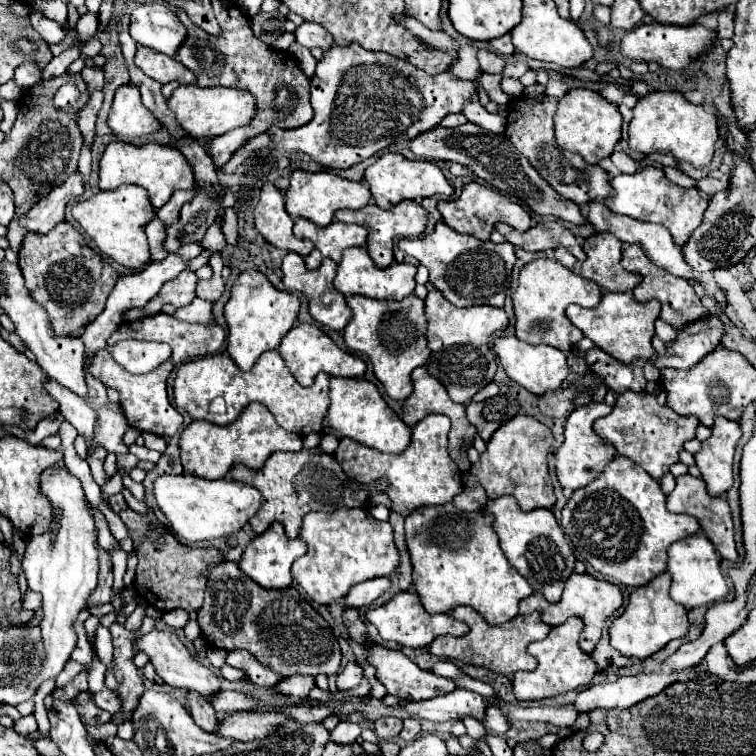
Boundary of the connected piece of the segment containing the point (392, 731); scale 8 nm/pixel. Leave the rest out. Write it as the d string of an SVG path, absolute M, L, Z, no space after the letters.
M386 717L386 719L378 719L374 723L374 731L380 739L394 739L398 737L398 733L402 731L402 721L396 717Z

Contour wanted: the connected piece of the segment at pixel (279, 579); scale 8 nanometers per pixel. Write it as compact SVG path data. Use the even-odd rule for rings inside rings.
M272 523L262 535L256 535L244 549L242 559L238 563L238 567L252 577L258 585L266 587L266 589L284 589L292 583L292 575L290 575L290 567L292 563L302 557L306 553L306 543L302 539L288 539L284 533L284 527L280 523Z

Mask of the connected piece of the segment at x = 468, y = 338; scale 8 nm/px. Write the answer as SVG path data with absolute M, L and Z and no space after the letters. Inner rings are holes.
M436 289L428 293L424 303L426 303L426 319L428 319L426 337L428 337L428 347L432 351L426 369L446 387L452 401L468 403L482 387L486 387L494 379L496 357L488 347L488 337L494 331L506 329L508 317L504 309L498 307L486 307L486 305L466 307L466 309L454 307Z

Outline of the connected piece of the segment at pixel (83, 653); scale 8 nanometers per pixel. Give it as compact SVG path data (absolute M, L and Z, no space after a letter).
M80 614L74 625L72 625L72 629L74 629L77 634L77 641L76 647L74 647L74 651L72 651L70 657L72 657L74 661L82 663L82 665L90 665L90 661L92 661L92 649L90 649L88 637L86 637L84 623L80 622Z

